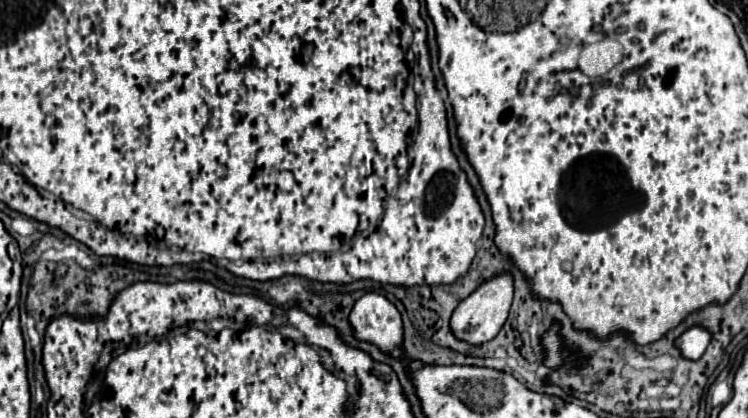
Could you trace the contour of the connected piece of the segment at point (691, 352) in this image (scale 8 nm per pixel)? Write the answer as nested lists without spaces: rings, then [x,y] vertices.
[[[692,327],[692,329],[688,329],[688,331],[676,341],[678,349],[682,351],[682,355],[684,355],[686,359],[700,359],[702,353],[706,351],[708,343],[710,343],[710,333],[708,333],[706,329],[702,329],[702,327]]]

